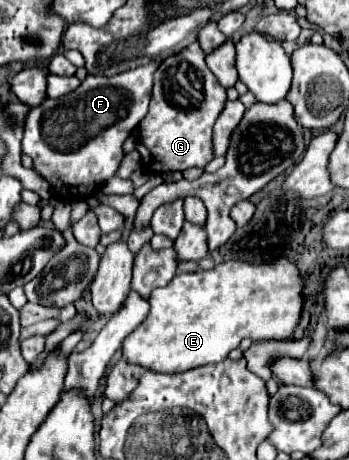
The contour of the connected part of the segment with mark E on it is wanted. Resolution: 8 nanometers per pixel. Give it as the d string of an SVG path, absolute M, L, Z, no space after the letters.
M279 259L271 265L249 265L249 263L233 263L225 261L211 271L197 273L177 273L165 287L157 287L151 291L149 303L151 313L137 331L133 331L125 343L121 357L139 365L147 371L155 373L183 373L201 365L221 363L227 359L229 351L237 349L241 339L249 337L251 341L269 341L269 339L287 339L293 335L299 317L301 317L301 297L303 279L297 273L297 267L287 259Z

